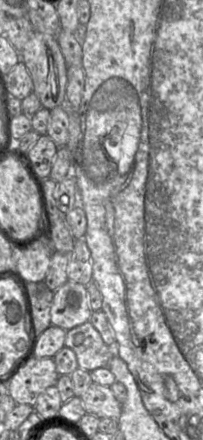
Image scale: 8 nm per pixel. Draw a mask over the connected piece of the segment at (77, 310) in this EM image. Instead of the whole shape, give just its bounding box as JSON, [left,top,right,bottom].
[50,281,92,330]

